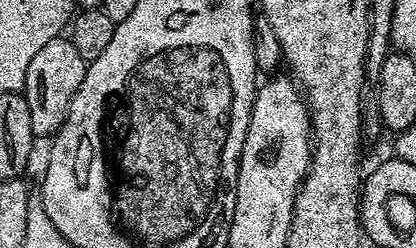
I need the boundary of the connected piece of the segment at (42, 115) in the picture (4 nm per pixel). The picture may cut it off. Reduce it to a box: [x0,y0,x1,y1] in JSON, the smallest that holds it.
[22,36,88,135]

